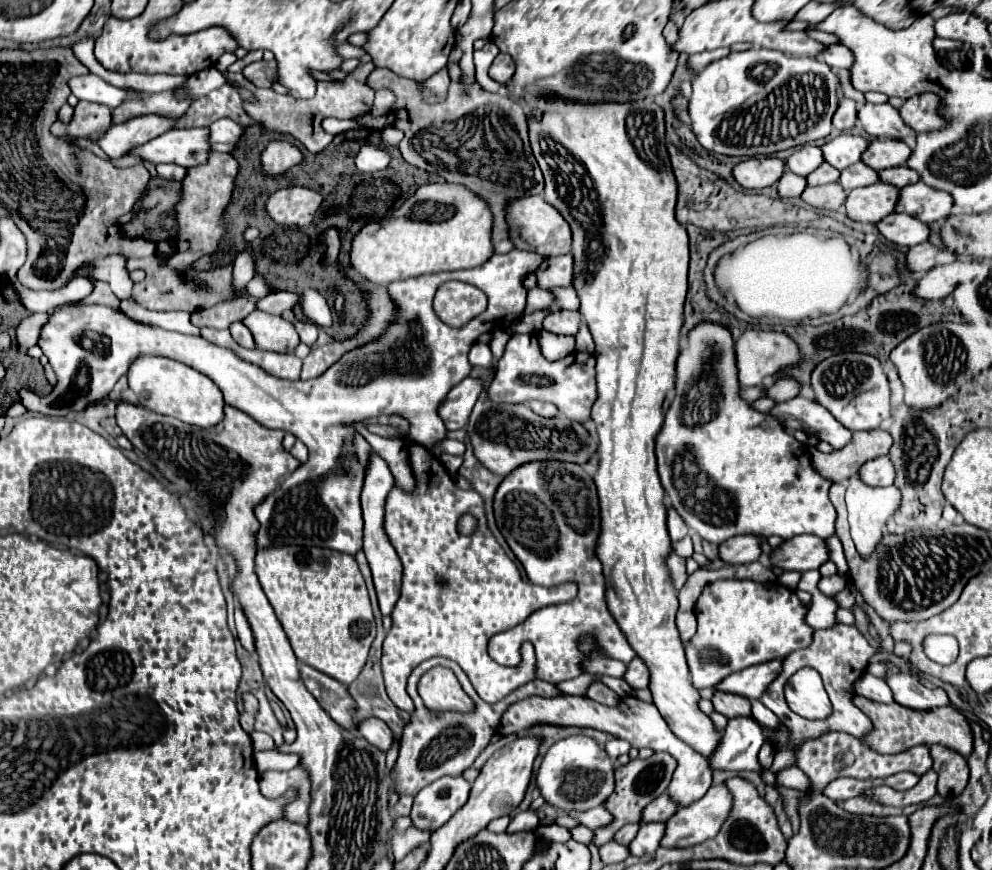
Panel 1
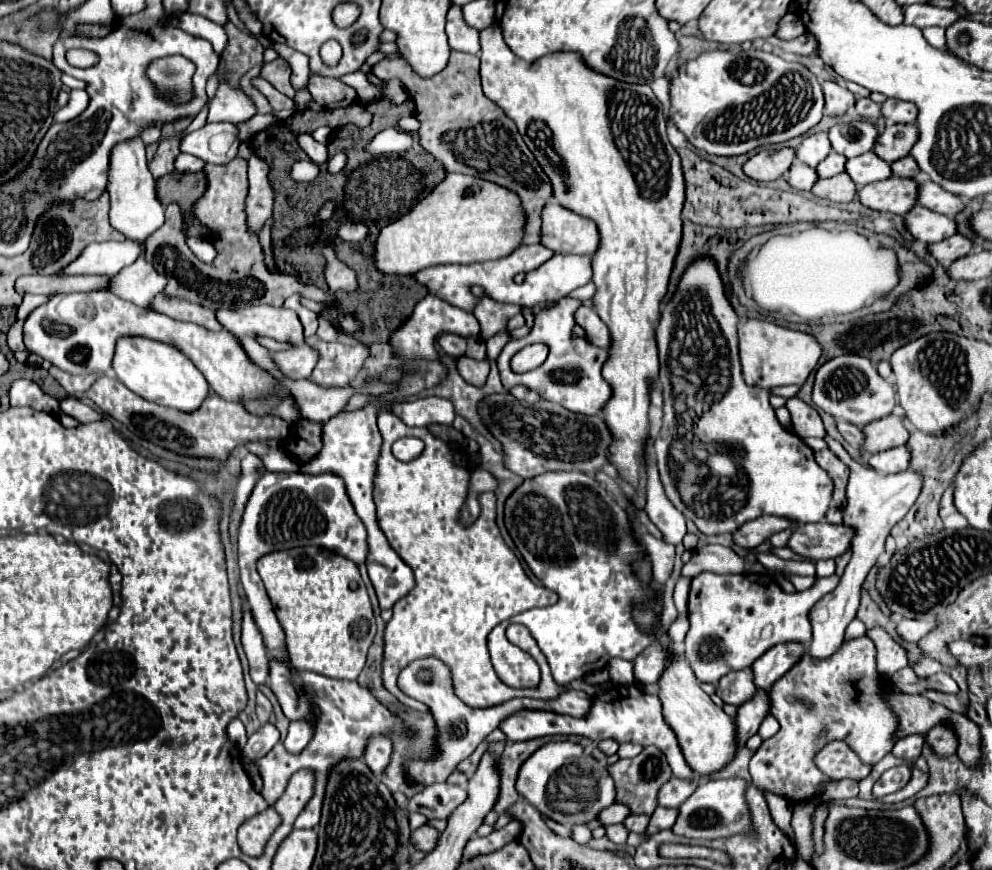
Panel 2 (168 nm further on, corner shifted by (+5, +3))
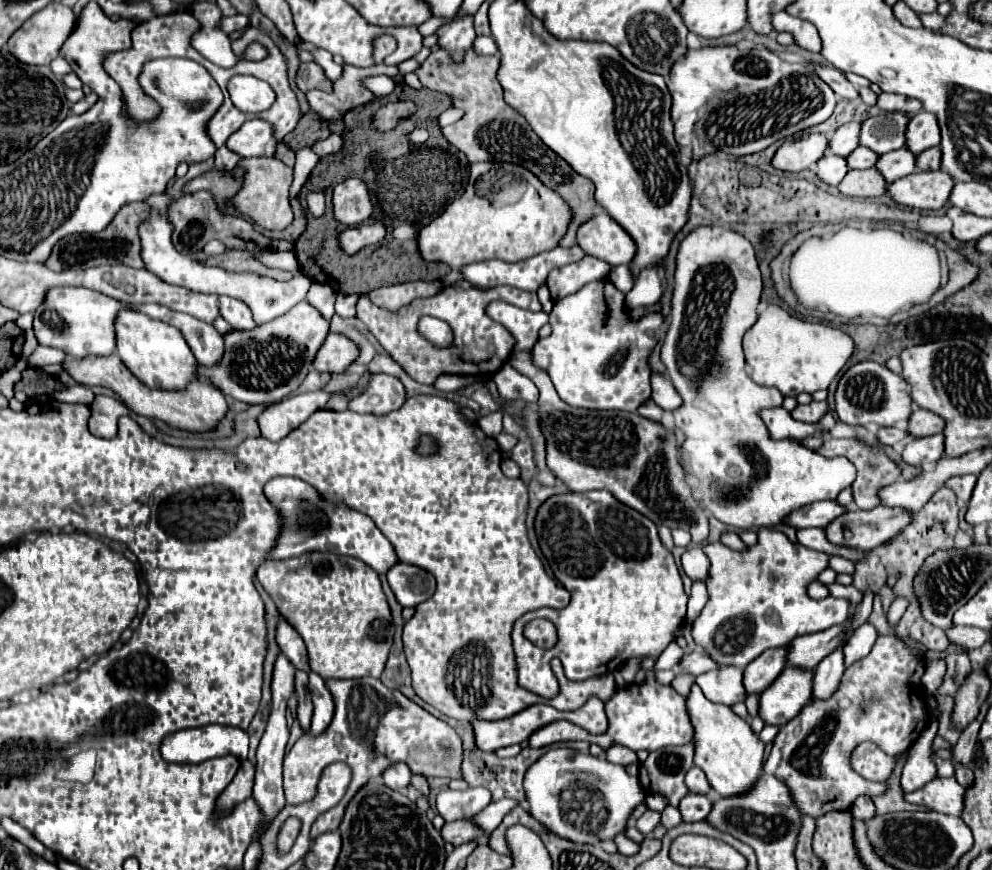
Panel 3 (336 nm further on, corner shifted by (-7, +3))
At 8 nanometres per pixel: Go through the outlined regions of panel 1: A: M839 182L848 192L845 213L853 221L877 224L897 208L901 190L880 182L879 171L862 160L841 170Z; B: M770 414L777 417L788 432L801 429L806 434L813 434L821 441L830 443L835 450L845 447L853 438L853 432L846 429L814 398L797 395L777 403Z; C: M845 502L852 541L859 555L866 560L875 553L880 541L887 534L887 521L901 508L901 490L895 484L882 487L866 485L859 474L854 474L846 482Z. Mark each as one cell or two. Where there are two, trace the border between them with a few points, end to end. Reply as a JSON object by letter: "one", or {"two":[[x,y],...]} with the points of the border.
{"A":{"two":[[879,182],[858,186],[848,192]]},"B":"one","C":"one"}

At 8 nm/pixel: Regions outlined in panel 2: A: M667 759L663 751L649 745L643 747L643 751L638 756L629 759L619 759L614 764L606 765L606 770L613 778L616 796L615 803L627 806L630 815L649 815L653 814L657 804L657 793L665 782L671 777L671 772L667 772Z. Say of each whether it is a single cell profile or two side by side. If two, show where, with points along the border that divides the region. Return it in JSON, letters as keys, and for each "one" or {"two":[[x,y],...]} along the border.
{"A":"one"}

